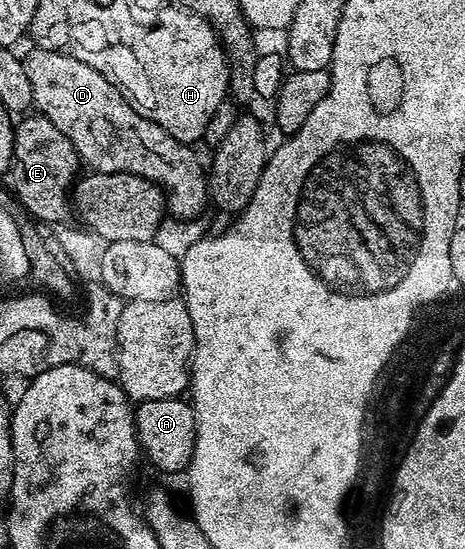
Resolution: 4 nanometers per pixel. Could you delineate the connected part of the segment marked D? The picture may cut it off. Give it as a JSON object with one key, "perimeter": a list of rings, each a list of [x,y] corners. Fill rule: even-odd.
{"perimeter":[[[34,49],[31,52],[30,56],[25,56],[24,64],[27,81],[31,85],[33,106],[48,121],[52,121],[52,125],[56,125],[56,129],[60,129],[68,141],[72,141],[79,160],[85,166],[87,163],[91,172],[143,175],[169,192],[168,211],[175,219],[190,221],[193,215],[201,213],[202,206],[208,203],[208,179],[203,164],[202,167],[198,164],[197,157],[190,152],[193,150],[187,144],[173,139],[163,127],[146,118],[107,76],[92,69],[92,65],[84,65],[84,61],[76,61],[76,57],[62,55],[59,51]]]}

